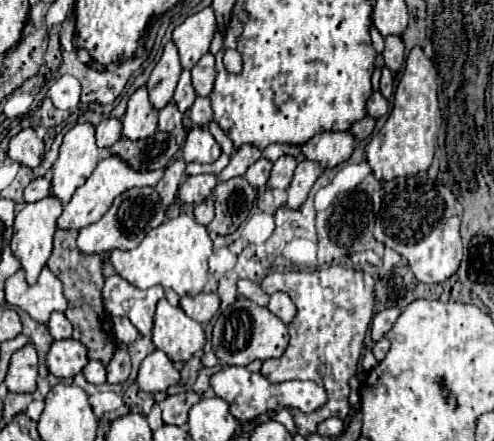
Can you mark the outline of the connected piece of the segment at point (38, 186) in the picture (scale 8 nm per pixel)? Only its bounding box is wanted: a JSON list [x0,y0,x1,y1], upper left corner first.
[23,177,51,203]

